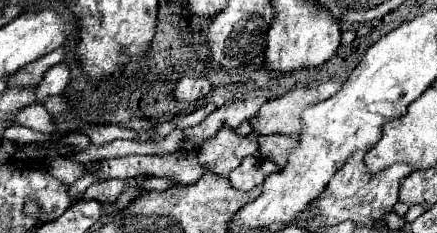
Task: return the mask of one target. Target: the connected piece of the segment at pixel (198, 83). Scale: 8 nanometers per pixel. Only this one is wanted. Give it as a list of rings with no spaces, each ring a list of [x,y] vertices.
[[[186,72],[184,78],[176,84],[174,98],[178,102],[198,102],[210,92],[210,82],[204,76],[194,76],[192,72]]]

